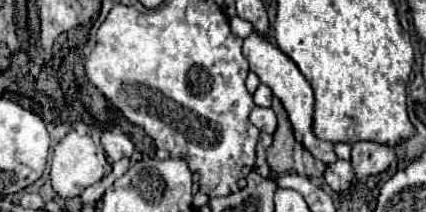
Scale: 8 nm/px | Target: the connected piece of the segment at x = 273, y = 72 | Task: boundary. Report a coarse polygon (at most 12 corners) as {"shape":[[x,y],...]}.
{"shape":[[256,32],[242,54],[288,112],[295,140],[324,164],[332,142],[312,132],[314,92],[298,66]]}

